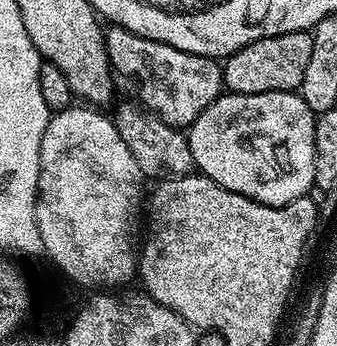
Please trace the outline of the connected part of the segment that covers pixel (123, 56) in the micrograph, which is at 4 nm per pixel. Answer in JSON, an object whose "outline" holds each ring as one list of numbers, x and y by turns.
{"outline":[[119,27,104,29,104,50,113,70,129,77,140,88,140,101,147,112,161,117,178,130,192,126,224,89,224,71,219,60,178,51,166,43,134,35]]}

